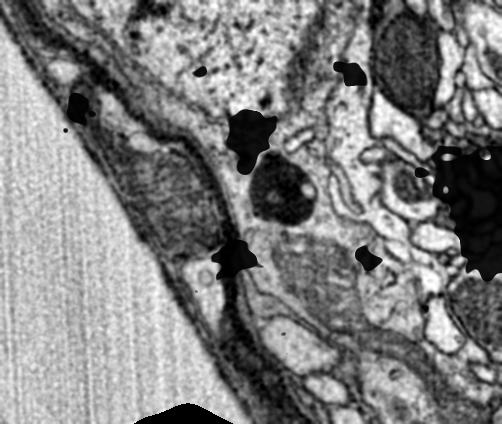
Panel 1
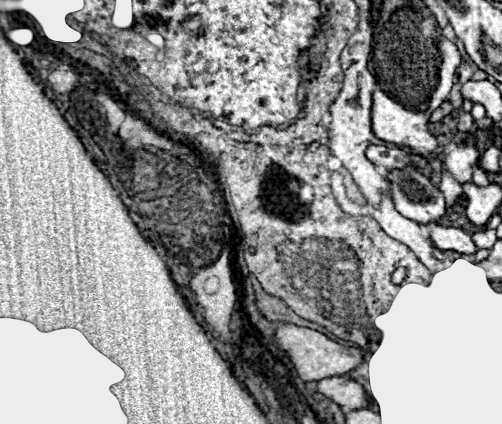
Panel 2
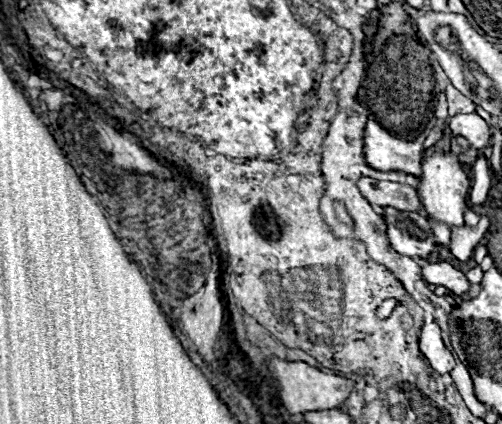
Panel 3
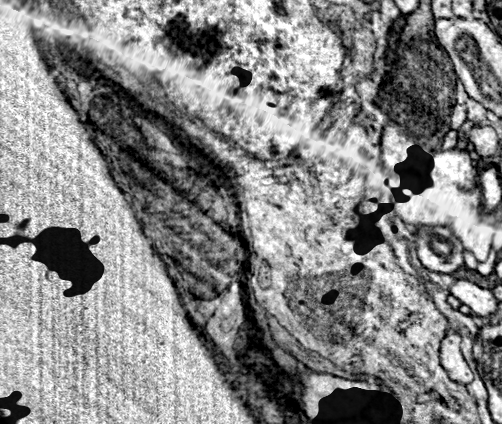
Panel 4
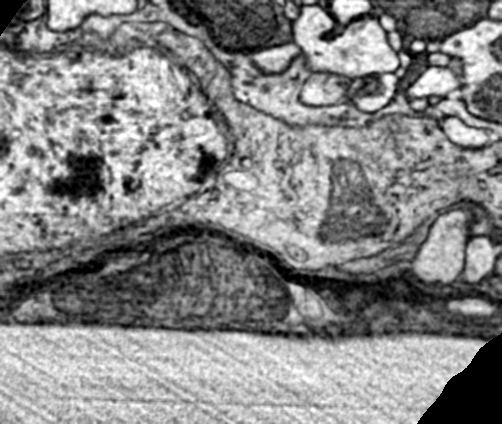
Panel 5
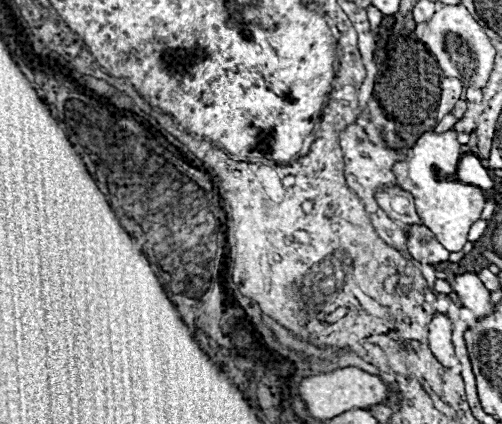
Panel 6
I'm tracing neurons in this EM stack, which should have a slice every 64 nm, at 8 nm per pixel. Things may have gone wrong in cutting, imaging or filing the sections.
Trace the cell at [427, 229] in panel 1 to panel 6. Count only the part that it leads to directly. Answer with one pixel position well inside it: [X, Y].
[474, 296]

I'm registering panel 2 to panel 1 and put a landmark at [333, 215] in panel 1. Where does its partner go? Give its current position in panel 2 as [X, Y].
[335, 216]

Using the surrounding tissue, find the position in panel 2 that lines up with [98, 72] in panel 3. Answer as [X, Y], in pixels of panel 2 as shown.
[109, 47]

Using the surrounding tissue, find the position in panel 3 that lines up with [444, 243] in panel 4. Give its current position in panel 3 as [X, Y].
[420, 230]

